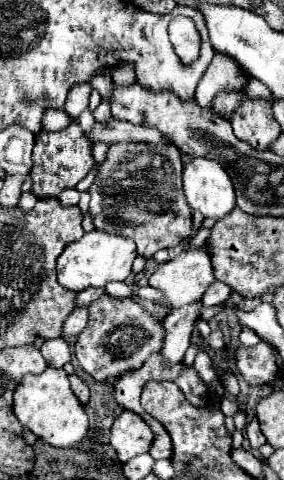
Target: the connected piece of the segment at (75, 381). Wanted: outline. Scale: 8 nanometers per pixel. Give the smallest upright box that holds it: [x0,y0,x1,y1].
[69,374,89,406]

